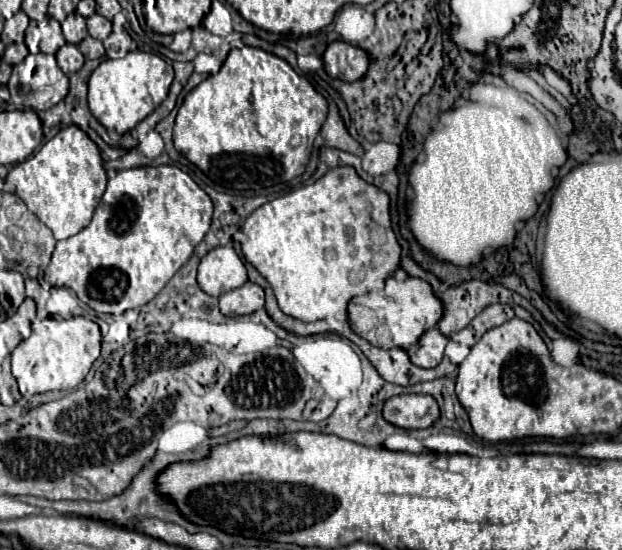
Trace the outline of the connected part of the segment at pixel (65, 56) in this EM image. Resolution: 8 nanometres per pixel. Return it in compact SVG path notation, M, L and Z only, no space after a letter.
M65 44L57 50L55 54L59 68L69 76L73 72L77 72L83 66L83 54L79 52L79 48L75 44Z

